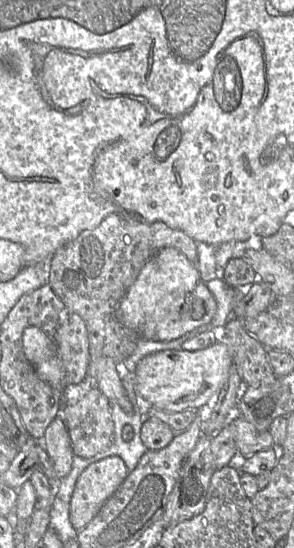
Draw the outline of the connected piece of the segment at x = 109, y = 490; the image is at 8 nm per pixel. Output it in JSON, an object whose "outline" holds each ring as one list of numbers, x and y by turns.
{"outline":[[110,456,90,464,79,476,70,501,72,526,82,530,96,516,105,501,128,475,119,456]]}

